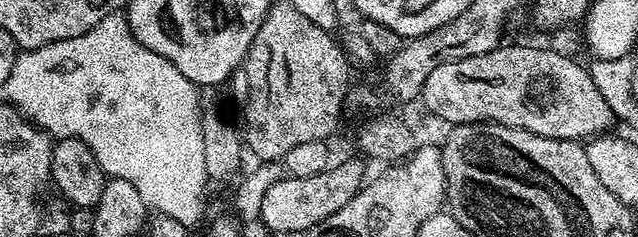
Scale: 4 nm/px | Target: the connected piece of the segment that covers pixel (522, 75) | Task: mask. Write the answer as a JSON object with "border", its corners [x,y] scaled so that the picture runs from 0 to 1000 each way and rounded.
{"border":[[[821,186],[782,194],[774,215],[749,241],[724,245],[718,262],[699,262],[668,329],[658,367],[658,422],[702,532],[718,523],[785,523],[817,540],[856,582],[876,591],[920,595],[948,570],[962,523],[956,447],[944,414],[942,384],[931,354],[923,291],[909,274],[897,236],[871,224],[861,194],[826,203]]]}

